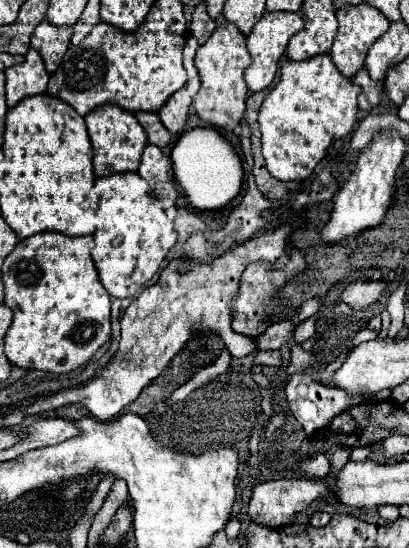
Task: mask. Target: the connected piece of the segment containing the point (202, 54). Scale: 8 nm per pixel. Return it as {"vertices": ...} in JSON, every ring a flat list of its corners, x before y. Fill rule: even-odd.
{"vertices":[[230,22,218,26,206,44,202,44,196,52,194,64,198,68,202,86,194,96,190,112,200,116,206,124,234,130,240,124,246,110,248,86,244,82,244,70,250,64,250,54,246,50,246,36]]}

